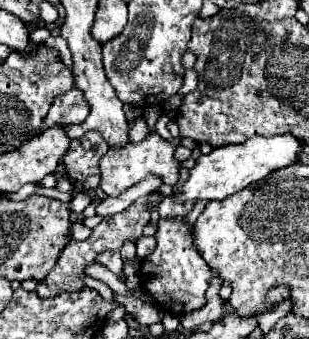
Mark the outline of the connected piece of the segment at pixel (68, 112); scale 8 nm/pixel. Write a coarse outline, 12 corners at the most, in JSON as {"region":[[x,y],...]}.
{"region":[[81,91],[53,101],[41,131],[53,125],[79,125],[89,113]]}

